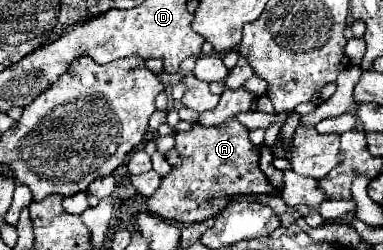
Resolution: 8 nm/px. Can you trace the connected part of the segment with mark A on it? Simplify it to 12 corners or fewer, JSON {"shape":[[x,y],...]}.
{"shape":[[236,119],[166,153],[146,209],[188,225],[232,197],[278,195]]}

